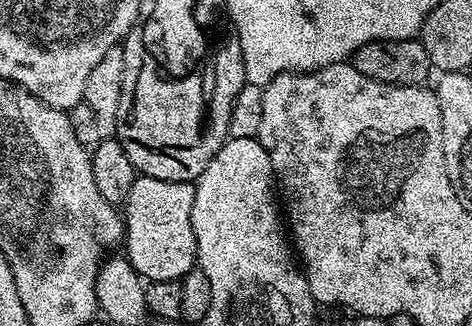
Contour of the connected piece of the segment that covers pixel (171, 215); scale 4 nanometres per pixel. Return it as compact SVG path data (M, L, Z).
M140 175L134 181L134 189L130 189L130 197L122 211L124 221L124 237L128 263L136 270L139 278L148 283L158 281L177 281L183 279L186 272L197 266L194 229L191 225L191 209L194 207L195 186L192 183L171 183L158 181L149 175Z

